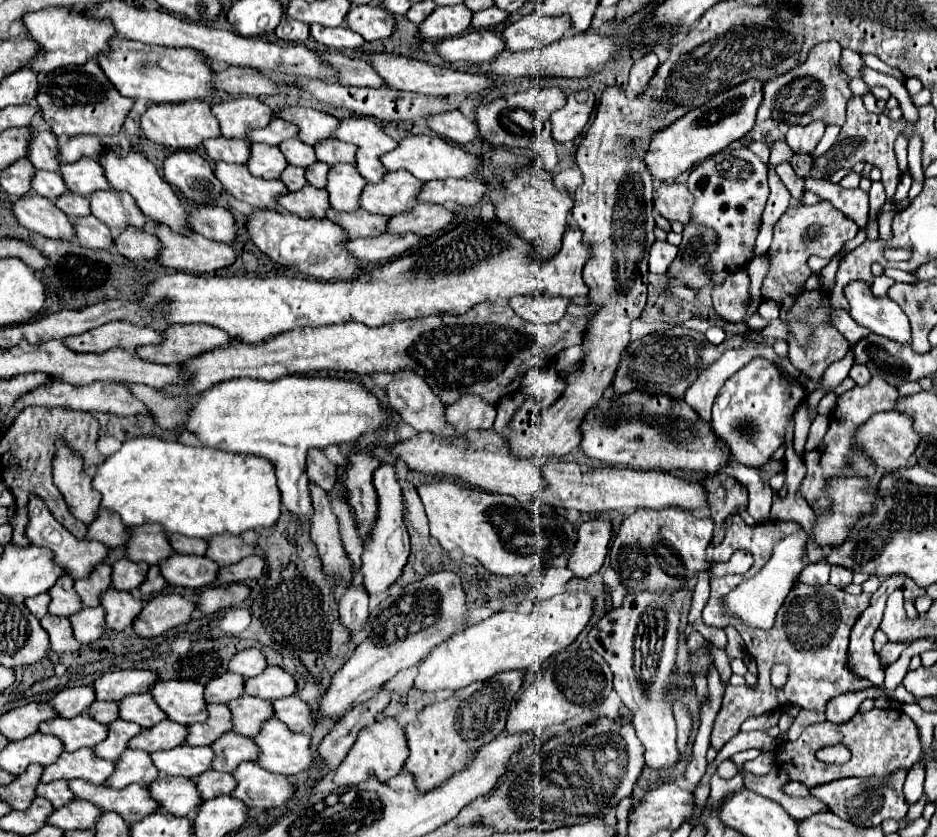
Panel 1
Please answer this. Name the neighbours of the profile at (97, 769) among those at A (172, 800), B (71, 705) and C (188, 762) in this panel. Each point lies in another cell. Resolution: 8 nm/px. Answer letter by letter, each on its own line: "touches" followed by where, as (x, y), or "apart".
A: apart
B: apart
C: apart

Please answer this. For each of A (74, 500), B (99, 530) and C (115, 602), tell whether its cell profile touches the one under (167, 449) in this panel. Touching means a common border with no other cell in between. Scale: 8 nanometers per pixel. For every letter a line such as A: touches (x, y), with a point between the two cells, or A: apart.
A: touches (95, 489)
B: touches (116, 514)
C: apart

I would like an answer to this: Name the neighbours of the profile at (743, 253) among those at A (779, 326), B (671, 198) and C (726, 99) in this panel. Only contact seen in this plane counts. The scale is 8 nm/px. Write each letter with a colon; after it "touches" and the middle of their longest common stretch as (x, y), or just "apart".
A: apart
B: touches (693, 199)
C: touches (709, 156)

